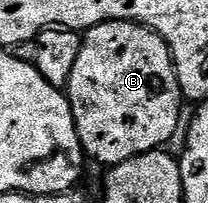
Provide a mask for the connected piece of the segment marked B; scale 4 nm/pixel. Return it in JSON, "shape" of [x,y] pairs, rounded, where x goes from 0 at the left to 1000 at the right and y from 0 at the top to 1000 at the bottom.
{"shape":[[[519,99],[404,163],[322,468],[413,773],[500,818],[788,734],[880,581],[870,409],[813,217],[760,158],[620,99]]]}

